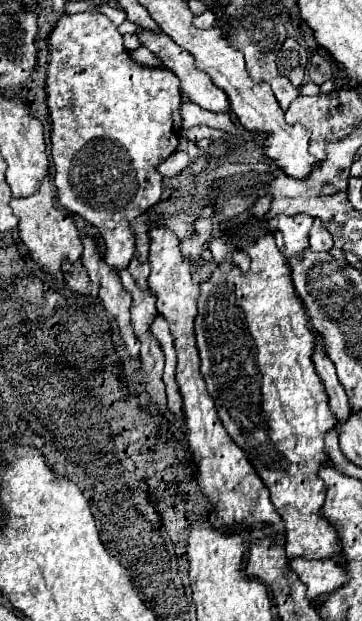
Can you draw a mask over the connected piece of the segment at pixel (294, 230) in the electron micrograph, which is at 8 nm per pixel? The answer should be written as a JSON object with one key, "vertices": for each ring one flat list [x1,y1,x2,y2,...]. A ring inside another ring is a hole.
{"vertices":[[278,215,276,219,276,229,284,235,286,241,286,259,300,255,308,247,308,233,312,227,312,217,308,215,296,215,296,217,286,217]]}

